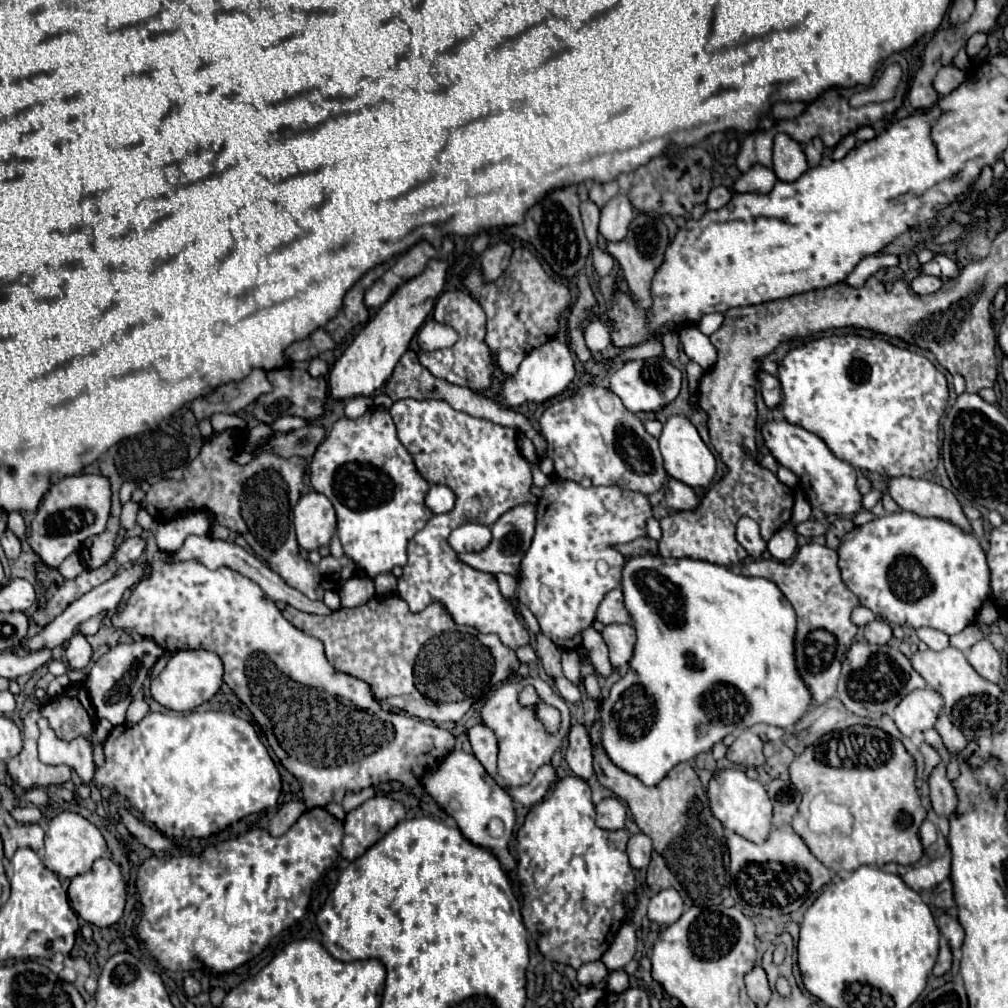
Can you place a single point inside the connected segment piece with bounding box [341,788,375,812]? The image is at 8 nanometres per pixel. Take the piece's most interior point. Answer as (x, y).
(352, 799)

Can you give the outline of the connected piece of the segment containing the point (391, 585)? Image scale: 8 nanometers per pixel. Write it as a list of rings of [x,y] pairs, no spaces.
[[[383,572],[381,576],[373,578],[373,584],[375,584],[377,596],[391,596],[397,588],[397,578],[391,572]]]

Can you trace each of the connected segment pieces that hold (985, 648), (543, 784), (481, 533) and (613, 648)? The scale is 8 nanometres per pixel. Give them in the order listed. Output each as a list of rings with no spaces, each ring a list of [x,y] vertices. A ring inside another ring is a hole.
[[[989,640],[975,642],[967,652],[967,660],[983,678],[987,678],[989,682],[997,682],[1001,660],[999,660],[999,652],[993,648]]]
[[[545,764],[535,772],[535,778],[527,784],[527,788],[509,790],[509,794],[513,796],[513,800],[521,802],[523,806],[533,806],[545,798],[555,778],[557,778],[557,770],[551,764]]]
[[[477,522],[461,524],[449,536],[449,546],[455,552],[483,550],[489,542],[491,542],[491,530],[489,530],[489,526],[483,526],[483,524],[477,524]]]
[[[609,624],[601,632],[607,648],[609,660],[615,668],[625,668],[633,656],[635,628],[631,624]]]

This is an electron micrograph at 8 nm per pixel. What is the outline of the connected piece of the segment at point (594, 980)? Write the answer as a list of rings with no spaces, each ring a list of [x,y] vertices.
[[[595,960],[595,962],[583,964],[577,970],[577,980],[579,980],[579,984],[585,984],[585,986],[597,986],[605,980],[607,974],[609,974],[609,970],[605,968],[605,964],[601,960]]]

